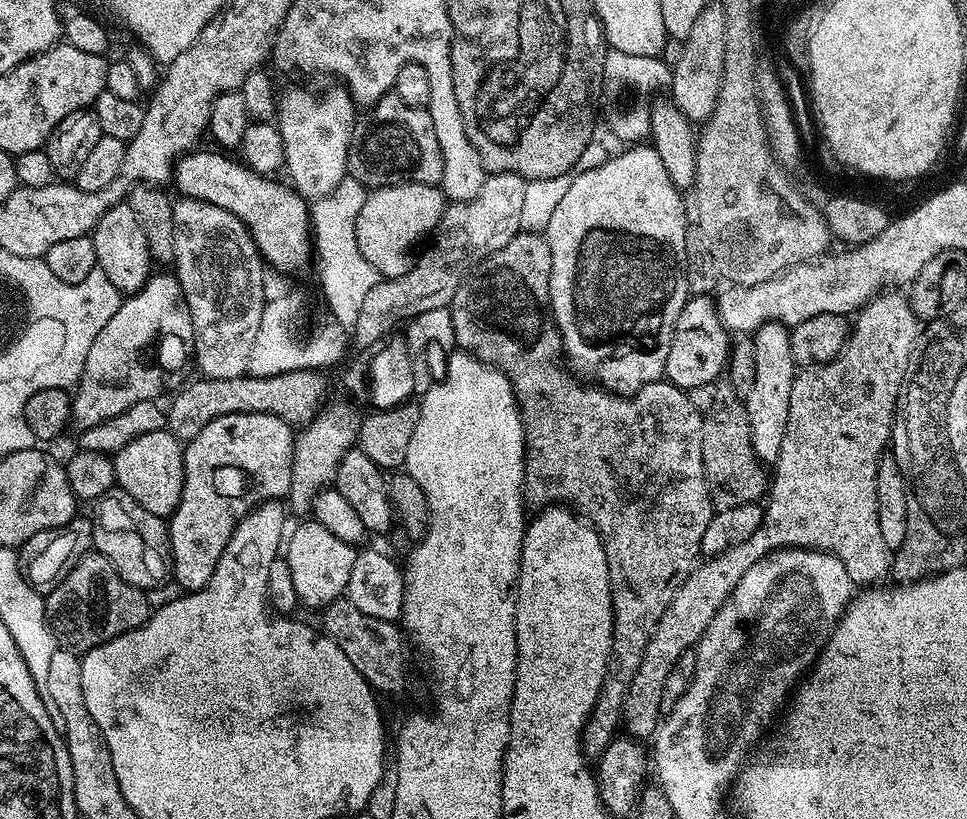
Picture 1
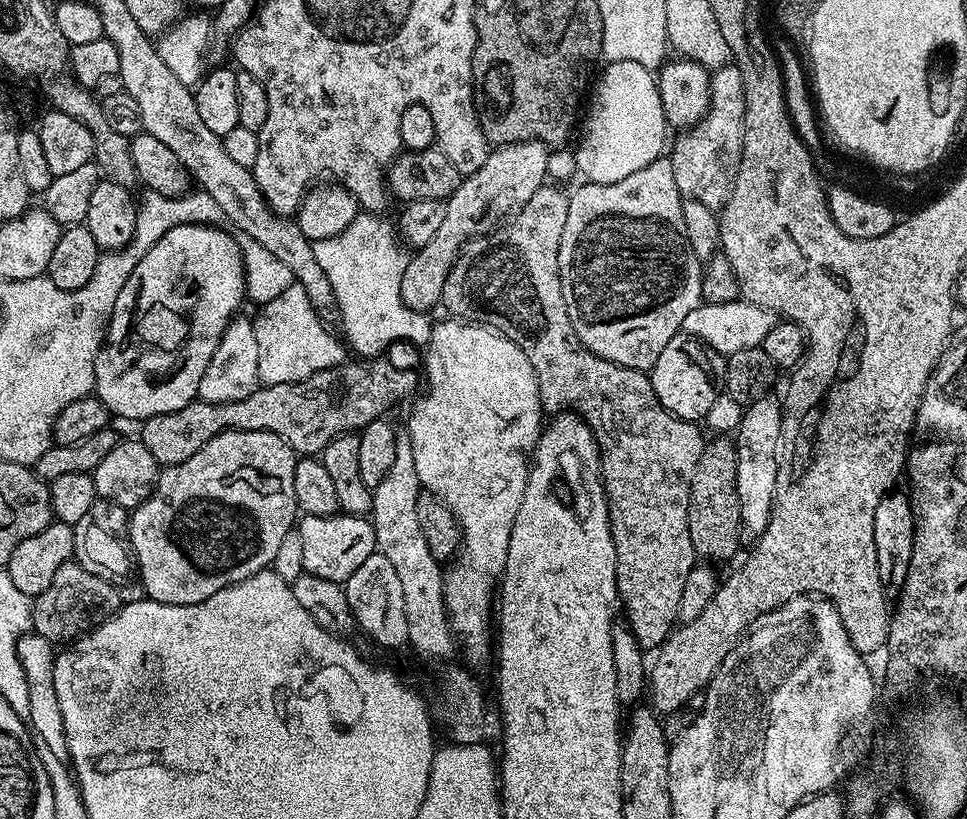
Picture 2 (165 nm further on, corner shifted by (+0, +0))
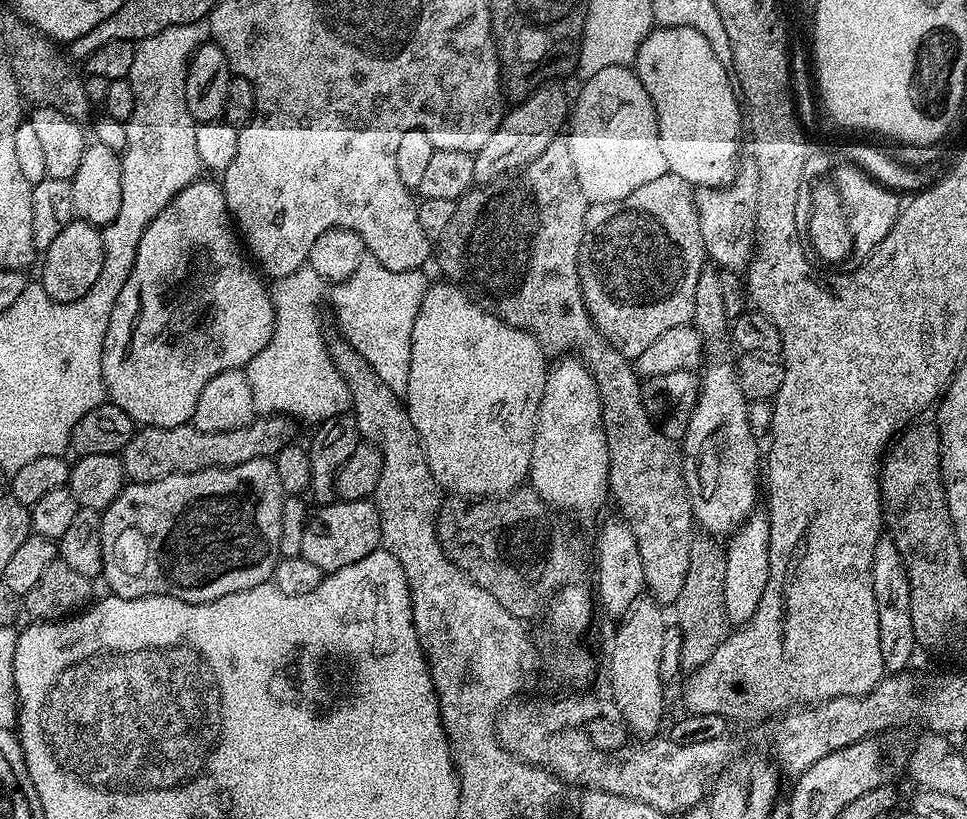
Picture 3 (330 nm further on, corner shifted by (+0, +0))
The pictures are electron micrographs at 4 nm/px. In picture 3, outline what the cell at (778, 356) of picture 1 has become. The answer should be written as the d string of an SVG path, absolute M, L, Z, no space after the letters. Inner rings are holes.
M753 511L752 515L727 537L724 565L726 566L726 578L722 586L724 614L729 625L743 626L748 623L754 610L758 610L762 590L766 588L766 578L770 578L770 522L763 511Z

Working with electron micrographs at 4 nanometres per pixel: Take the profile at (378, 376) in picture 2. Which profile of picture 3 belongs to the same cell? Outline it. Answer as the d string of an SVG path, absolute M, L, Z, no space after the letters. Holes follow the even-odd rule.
M260 416L244 428L225 432L203 432L191 422L169 428L141 427L124 447L124 474L131 483L145 484L179 472L229 468L242 462L272 458L293 443L292 427L293 421L283 416Z

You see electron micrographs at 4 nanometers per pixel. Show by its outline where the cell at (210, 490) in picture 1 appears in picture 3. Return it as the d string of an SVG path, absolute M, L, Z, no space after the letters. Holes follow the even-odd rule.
M265 458L263 460L251 460L250 462L242 462L238 466L230 466L229 468L207 468L206 470L198 470L197 472L179 472L173 476L166 478L158 478L154 482L146 482L145 484L125 483L124 489L118 494L118 498L114 498L114 502L110 502L110 506L103 509L100 517L100 525L102 526L102 562L104 570L102 580L108 583L107 591L114 596L121 596L127 600L134 598L146 598L147 596L169 596L170 598L178 598L182 602L190 602L191 604L205 604L211 600L222 598L226 594L234 594L238 590L250 590L259 584L267 584L271 581L272 571L276 569L277 560L281 559L280 554L280 535L282 534L282 506L284 505L286 494L282 490L282 482L278 479L278 470L276 469L275 459Z

